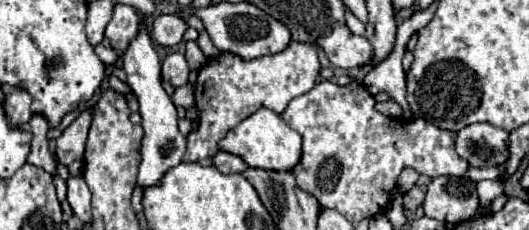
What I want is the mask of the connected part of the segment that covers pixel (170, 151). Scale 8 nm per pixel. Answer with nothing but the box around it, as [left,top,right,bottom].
[122,29,186,187]

